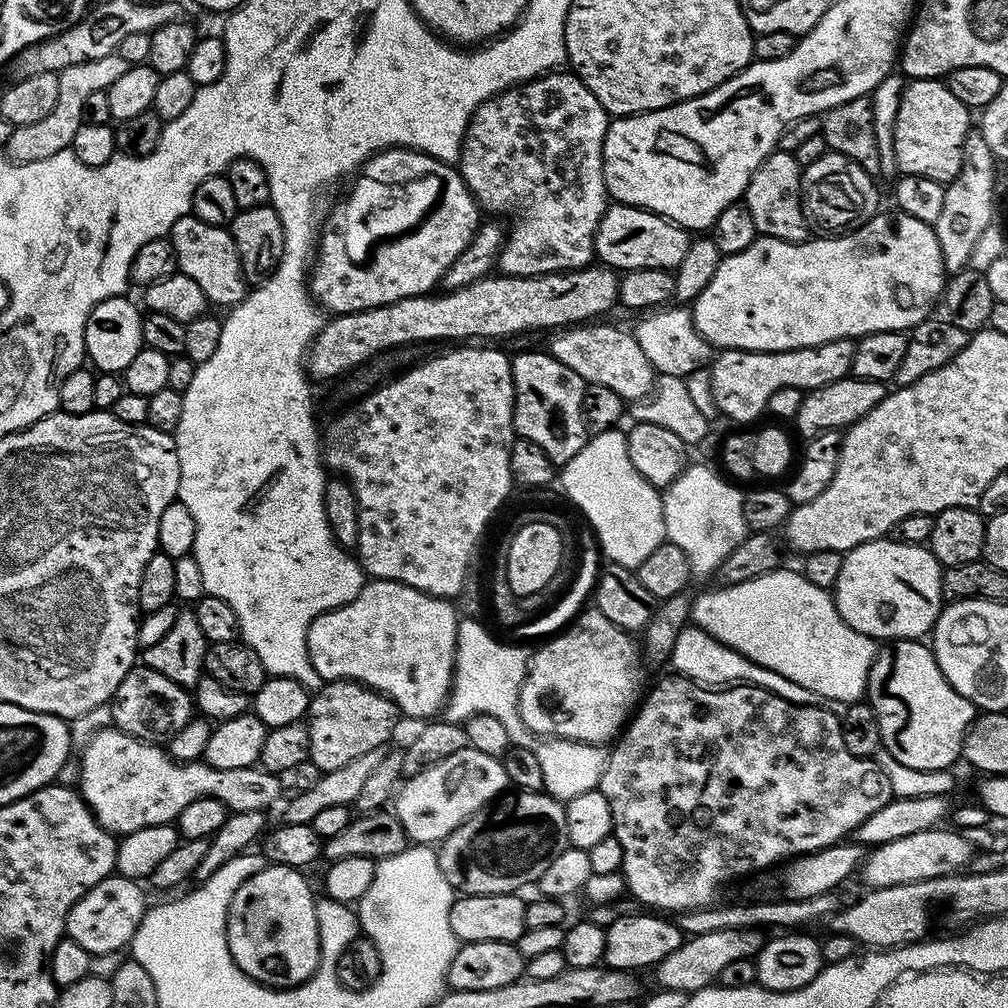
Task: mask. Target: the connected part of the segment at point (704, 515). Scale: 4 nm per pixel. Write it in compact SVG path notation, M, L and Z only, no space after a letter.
M689 463L682 475L662 492L665 537L686 553L690 566L697 573L715 573L730 550L746 535L741 489L736 489L739 487L735 483L717 472L711 472L704 464Z

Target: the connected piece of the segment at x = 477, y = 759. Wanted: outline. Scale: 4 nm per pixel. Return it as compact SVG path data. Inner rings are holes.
M468 747L466 750L458 750L458 754L450 754L450 758L430 766L425 772L405 779L394 800L394 804L396 802L394 813L405 828L409 841L420 846L432 846L444 841L463 820L468 820L485 804L492 803L508 787L508 775L503 763L495 756L482 754L478 750Z

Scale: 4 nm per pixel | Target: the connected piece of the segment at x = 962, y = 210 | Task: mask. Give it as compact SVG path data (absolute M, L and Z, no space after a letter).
M983 144L965 145L962 170L944 189L946 198L942 201L942 214L934 226L934 244L940 247L940 256L949 273L963 272L969 267L968 259L982 230L994 223L992 211L996 208L996 167L998 161L989 147Z

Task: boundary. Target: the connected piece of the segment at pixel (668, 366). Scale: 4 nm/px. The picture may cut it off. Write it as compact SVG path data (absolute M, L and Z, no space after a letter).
M661 306L641 315L634 327L638 346L650 358L653 368L659 375L674 375L685 378L699 368L708 368L714 359L714 345L694 326L691 307Z

